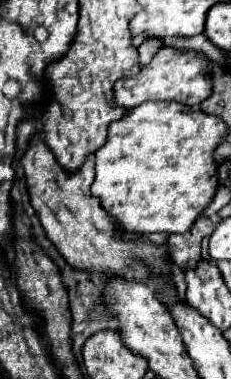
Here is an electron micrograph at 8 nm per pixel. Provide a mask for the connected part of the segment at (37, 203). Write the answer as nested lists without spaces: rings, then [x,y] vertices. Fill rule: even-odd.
[[[36,132],[28,144],[28,150],[20,158],[20,164],[24,168],[30,202],[46,230],[46,236],[74,268],[84,268],[92,274],[122,274],[122,268],[128,266],[134,270],[136,280],[142,282],[148,282],[148,270],[150,274],[170,276],[166,266],[166,246],[156,246],[146,238],[140,238],[138,242],[122,242],[120,238],[114,238],[114,232],[118,230],[116,220],[102,210],[98,198],[90,196],[90,184],[94,180],[94,154],[88,154],[78,170],[68,172],[56,162],[54,154]]]

